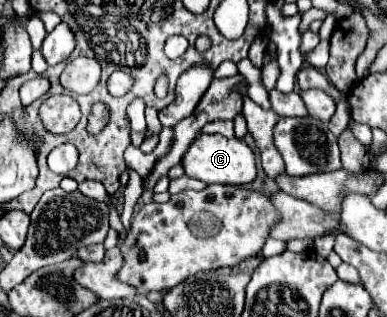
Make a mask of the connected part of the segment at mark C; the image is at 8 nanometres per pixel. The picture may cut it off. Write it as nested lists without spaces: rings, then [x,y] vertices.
[[[201,134],[193,140],[189,150],[185,152],[181,160],[185,174],[197,180],[203,180],[205,184],[251,184],[255,180],[257,168],[255,168],[255,154],[241,138],[225,138],[221,134]]]

